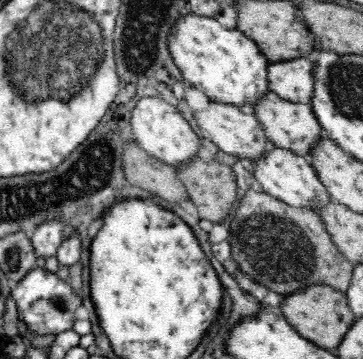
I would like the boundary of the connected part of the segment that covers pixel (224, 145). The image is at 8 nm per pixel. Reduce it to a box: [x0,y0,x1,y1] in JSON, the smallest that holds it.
[192,99,270,160]

